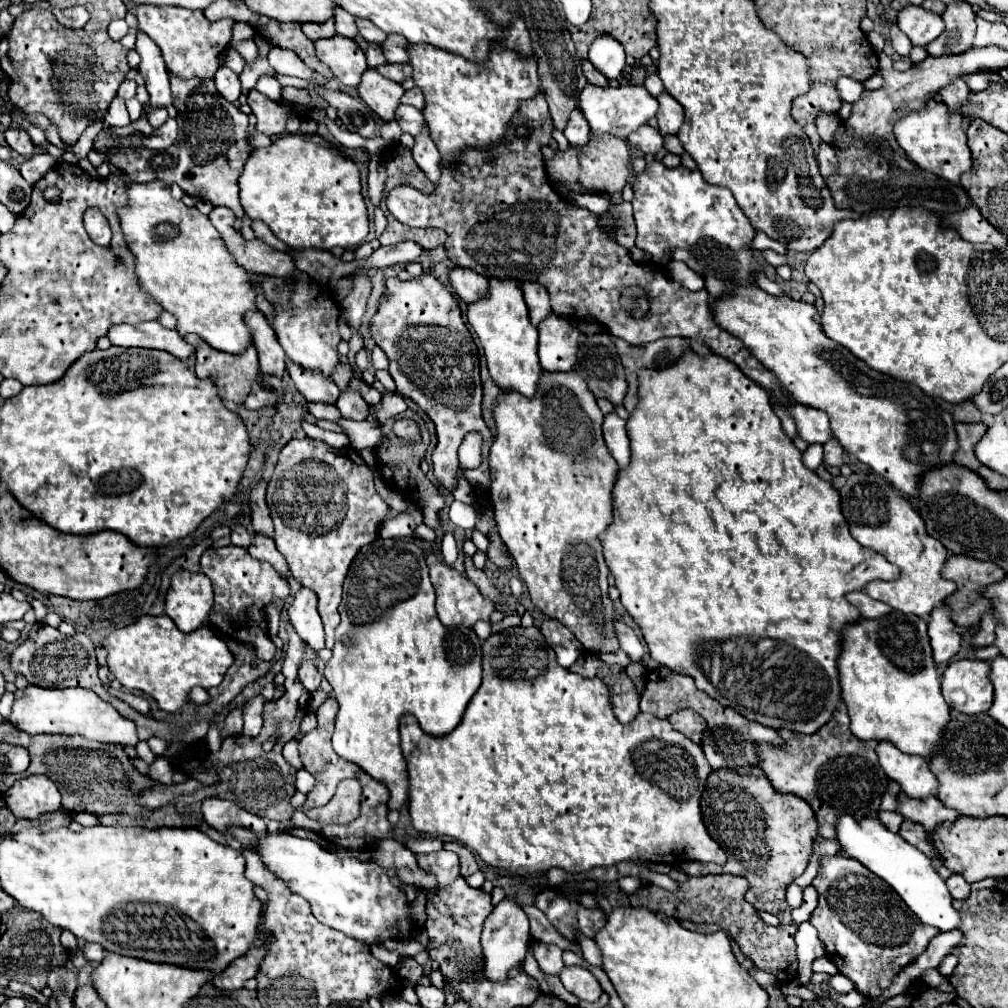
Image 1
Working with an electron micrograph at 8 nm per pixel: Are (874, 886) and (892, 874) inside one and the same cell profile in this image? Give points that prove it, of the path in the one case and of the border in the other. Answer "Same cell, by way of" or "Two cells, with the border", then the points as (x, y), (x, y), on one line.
Two cells, with the border (842, 854), (860, 861), (874, 875), (881, 877), (900, 895), (904, 903), (924, 925), (931, 925), (941, 932)

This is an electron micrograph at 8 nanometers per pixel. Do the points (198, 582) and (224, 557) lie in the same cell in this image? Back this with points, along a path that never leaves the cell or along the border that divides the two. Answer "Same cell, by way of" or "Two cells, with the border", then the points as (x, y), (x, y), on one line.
Two cells, with the border (201, 572), (205, 573), (210, 578), (214, 592), (214, 604), (211, 612), (208, 613), (206, 623)

